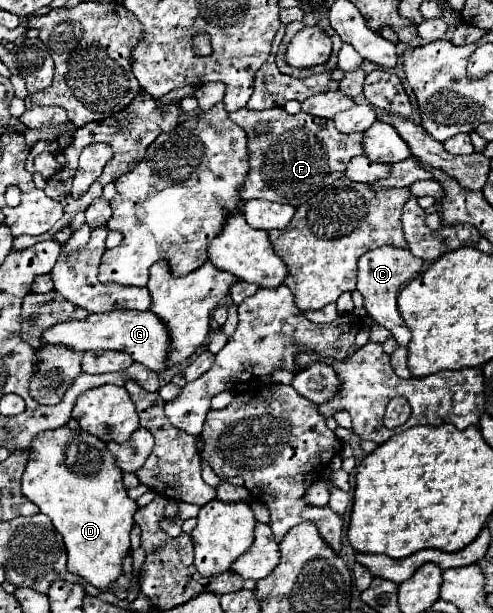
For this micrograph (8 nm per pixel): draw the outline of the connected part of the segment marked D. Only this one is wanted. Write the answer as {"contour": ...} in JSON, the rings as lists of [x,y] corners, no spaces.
{"contour":[[[69,426],[37,434],[29,446],[29,462],[23,472],[23,494],[51,518],[53,526],[63,536],[69,554],[67,570],[71,574],[85,578],[97,590],[107,590],[109,584],[121,576],[121,562],[129,552],[129,534],[133,528],[133,514],[137,512],[137,504],[127,496],[117,460],[107,450],[105,442],[81,428],[71,430]]]}

